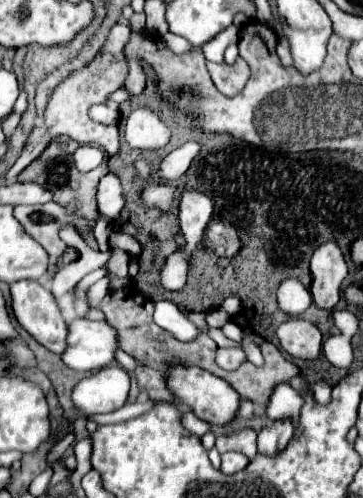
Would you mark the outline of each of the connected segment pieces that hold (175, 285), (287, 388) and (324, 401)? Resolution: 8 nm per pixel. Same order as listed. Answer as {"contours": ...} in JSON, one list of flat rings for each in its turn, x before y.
{"contours":[[[184,247,184,251,178,251,170,255,166,261,172,261,166,265,166,271,160,271,162,274,162,286,171,291,182,291,187,281,188,273,188,255,190,247]],[[282,383,274,389,266,411,268,411,268,419,272,421,280,421,280,419,290,419,294,423,294,429,298,431,298,421,300,421,300,409,304,399,296,393,296,389,292,389,292,385]],[[318,381,316,385,314,385,314,393,316,393,316,401,320,403,320,405,328,405,330,403,330,385,328,383,324,383,324,381]]]}

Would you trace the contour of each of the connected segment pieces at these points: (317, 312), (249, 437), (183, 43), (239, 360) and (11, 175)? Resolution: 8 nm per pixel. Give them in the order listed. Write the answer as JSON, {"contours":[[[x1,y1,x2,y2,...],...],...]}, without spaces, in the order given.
{"contours":[[[310,307,304,315,302,315,306,321,314,323,324,337,330,337,332,333,336,333,336,327,332,323,332,311,322,311,318,307]],[[244,429,240,433,222,435,216,439,216,449,218,449,218,453,238,451,238,453,244,453,252,461,256,457,256,431]],[[172,33,162,35,162,39,168,41,166,45,168,45,170,49,174,49,174,53,188,53,188,51,194,49,194,47,192,47,184,37,176,37,176,35,172,35]],[[218,349,218,365,222,369,238,369,246,361,246,353,242,349]],[[114,25,106,45,102,47,102,51,98,53,98,57,82,71,74,71,64,83,58,85,58,89,54,91,54,97,50,97,50,107,46,107,44,113,44,125,42,127,34,127,32,135,28,137,28,143,20,155,20,159,16,161,16,165,8,171,8,179,16,179,26,165,30,165,38,155,42,155,42,151,50,145,52,139,66,135,72,141,80,143,80,145,96,145,102,147,108,155,116,155,120,149,120,135,118,135,118,127,116,125,100,125,94,123,88,117,88,109,96,103,106,103,110,93,118,91,124,87,124,79,128,77,128,65,126,65,126,57,124,57,124,47,130,41,130,29,124,25]]]}

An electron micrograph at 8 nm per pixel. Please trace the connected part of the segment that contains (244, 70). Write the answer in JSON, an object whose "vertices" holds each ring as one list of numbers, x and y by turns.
{"vertices":[[238,61,236,65,208,63,208,71,212,75,214,85,222,89,222,93,226,93,228,97,238,95,250,77,250,69,244,65,244,61]]}

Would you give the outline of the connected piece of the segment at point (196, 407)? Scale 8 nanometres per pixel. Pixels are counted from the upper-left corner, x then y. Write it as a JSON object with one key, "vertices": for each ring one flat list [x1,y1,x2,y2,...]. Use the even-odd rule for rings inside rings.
{"vertices":[[170,369,166,385,176,395,176,399,180,403,190,405,192,411,202,421,208,421,210,425,226,425,226,423,230,423,238,415,240,395,224,379,218,379,212,373,206,373,202,369]]}

